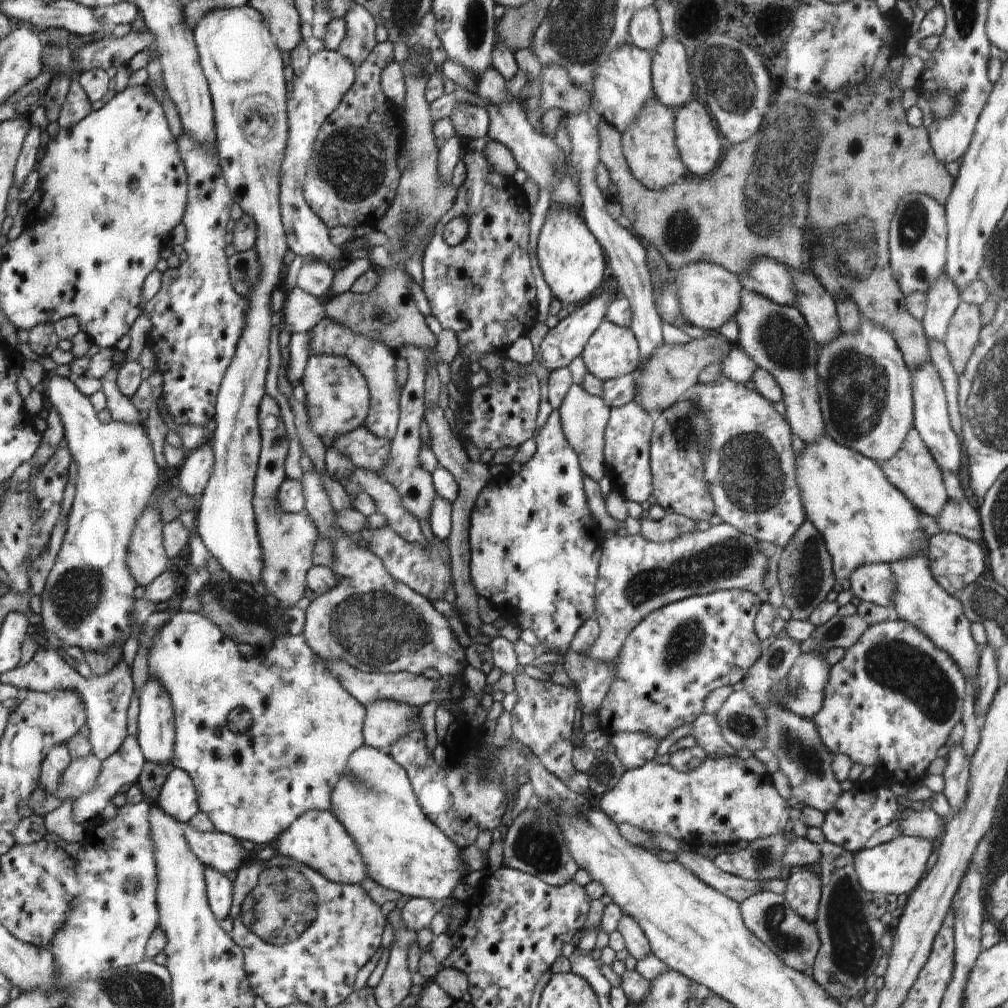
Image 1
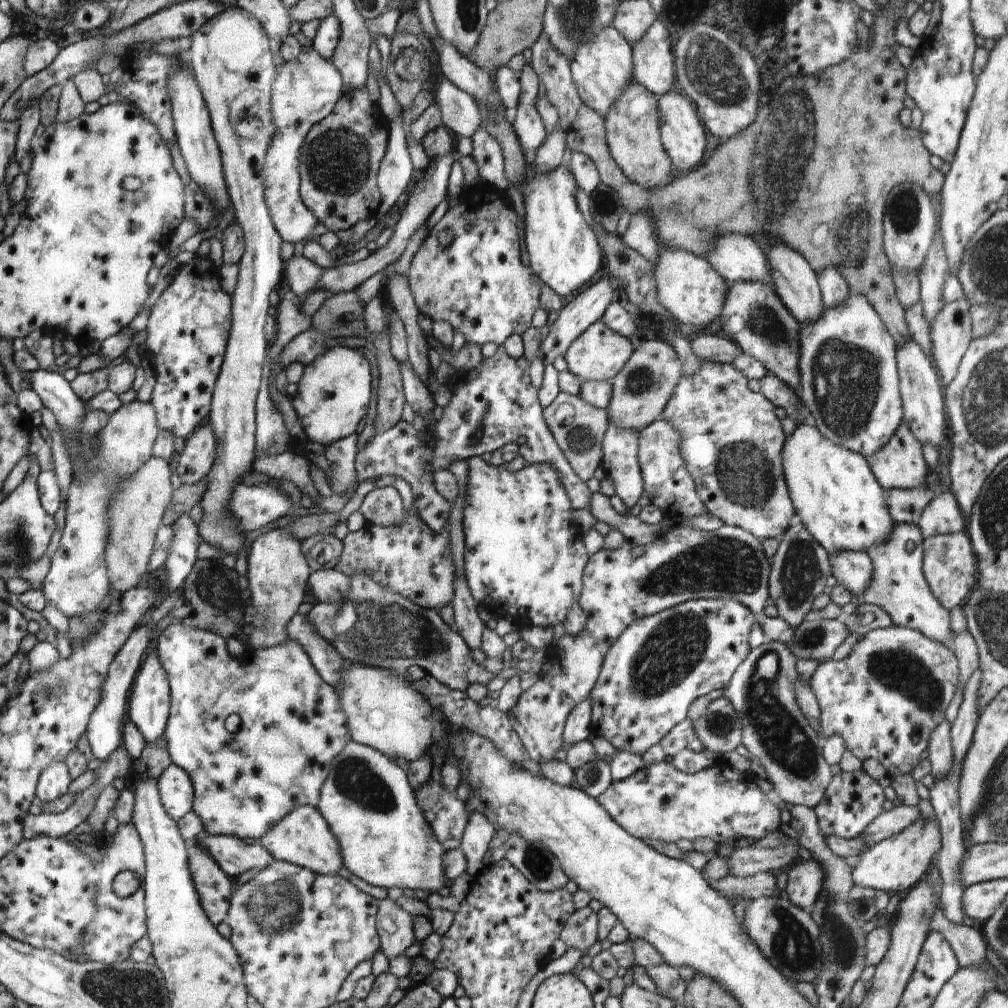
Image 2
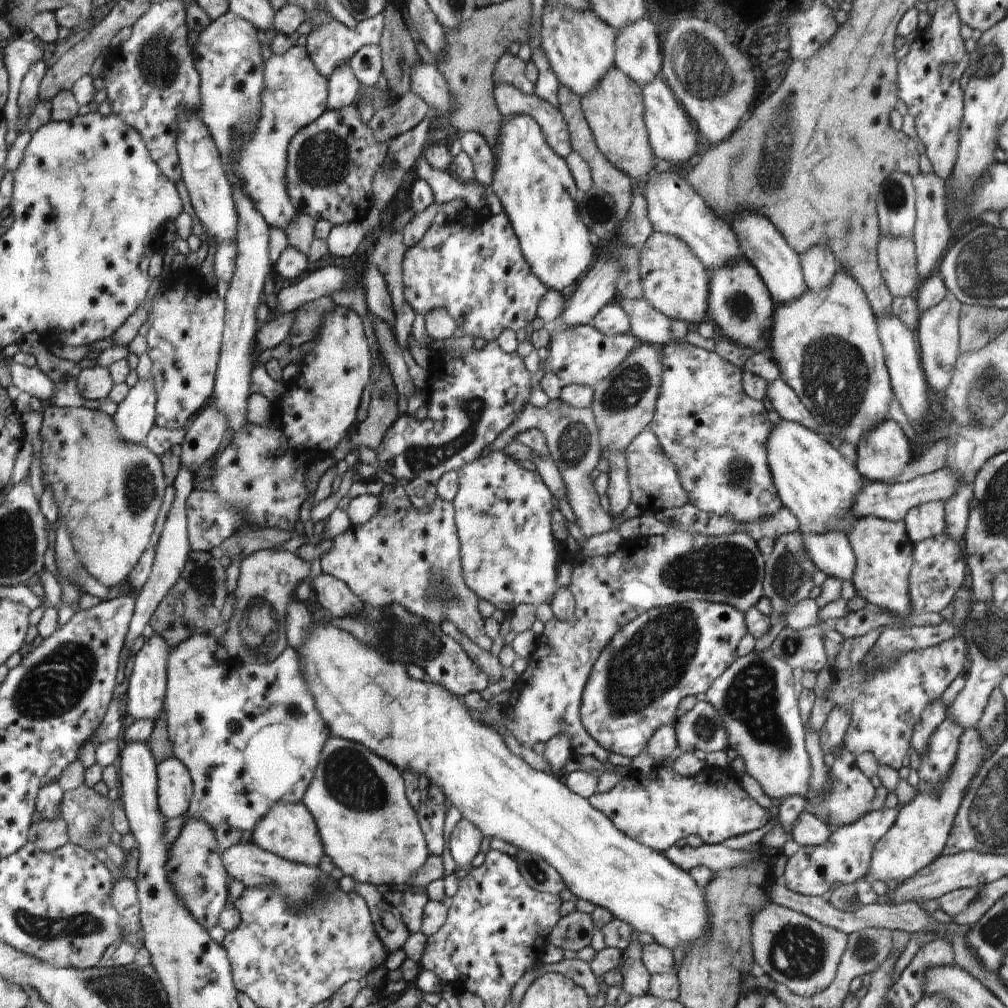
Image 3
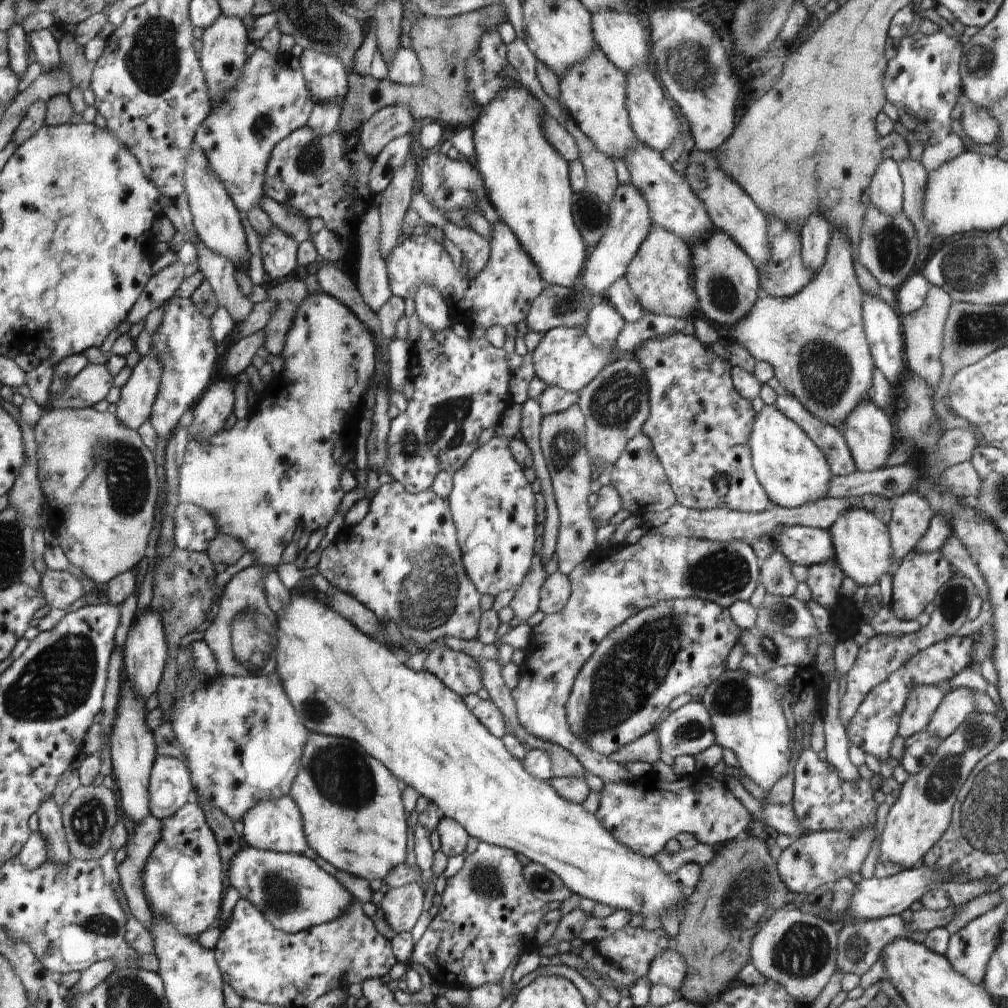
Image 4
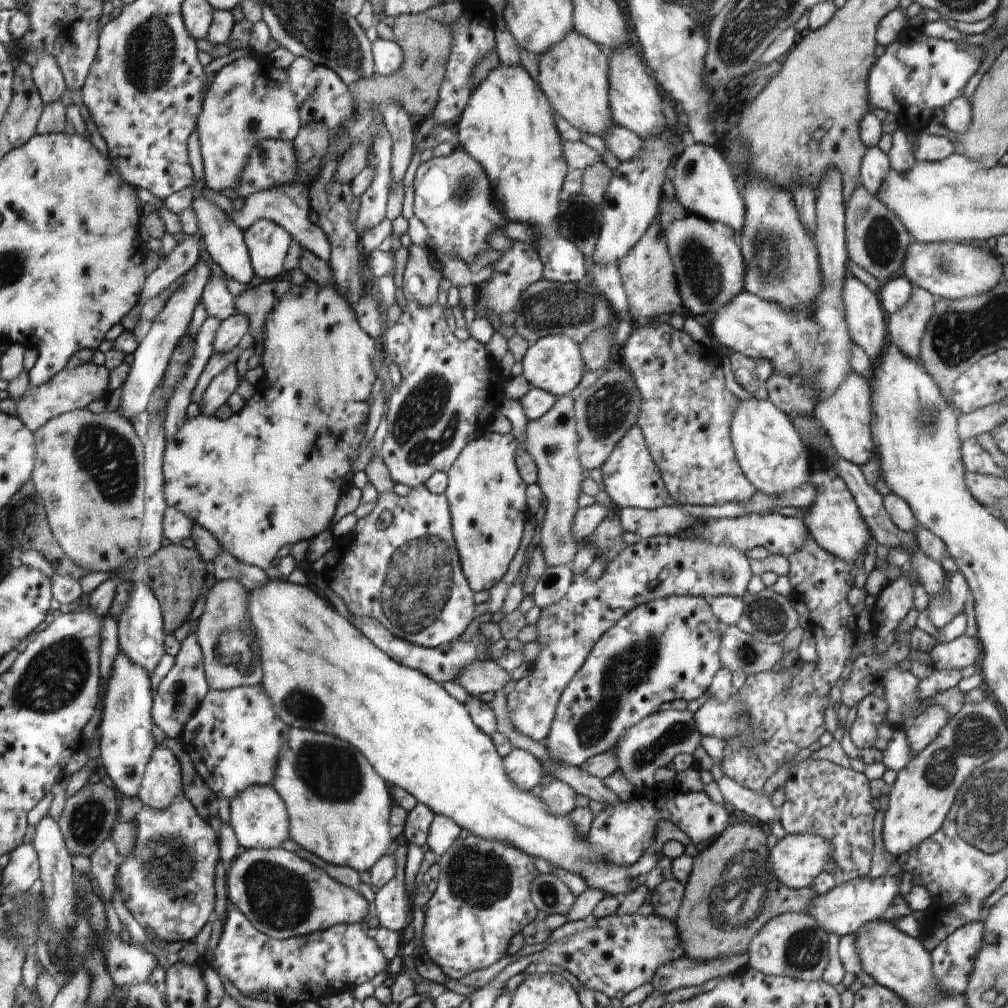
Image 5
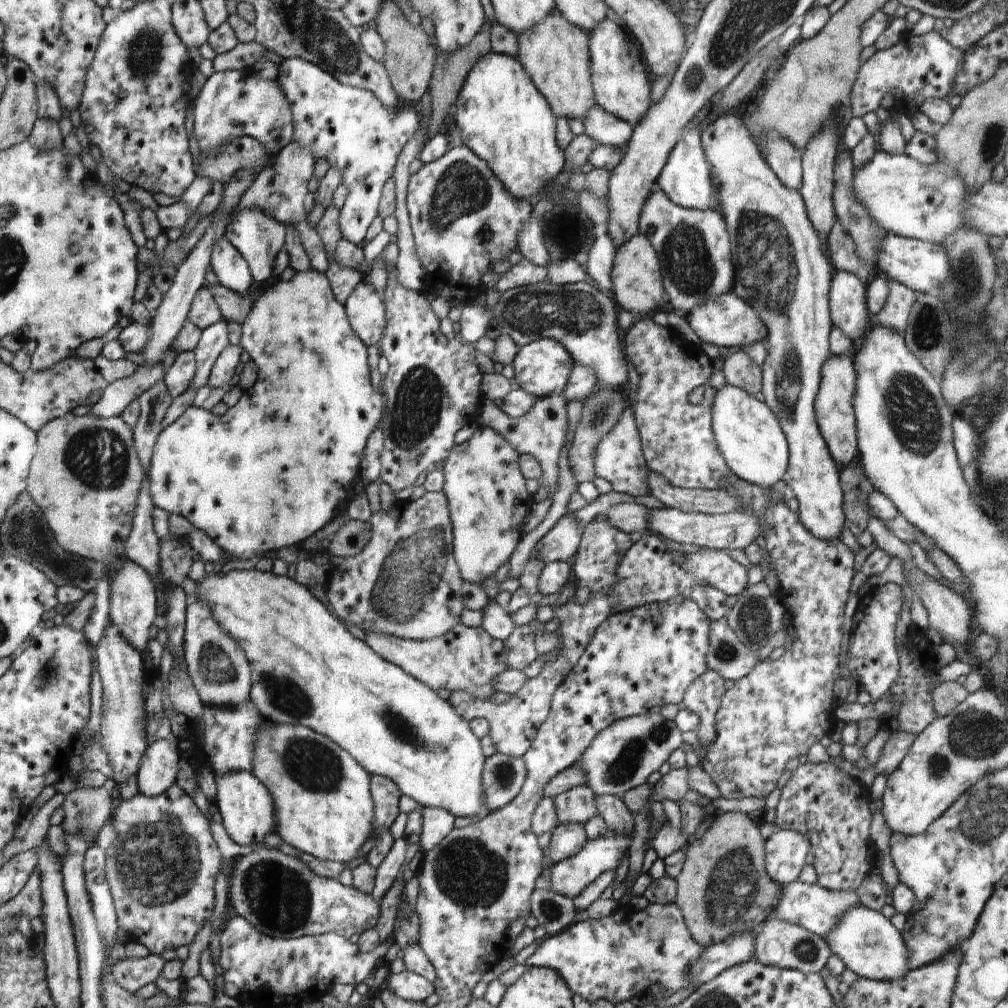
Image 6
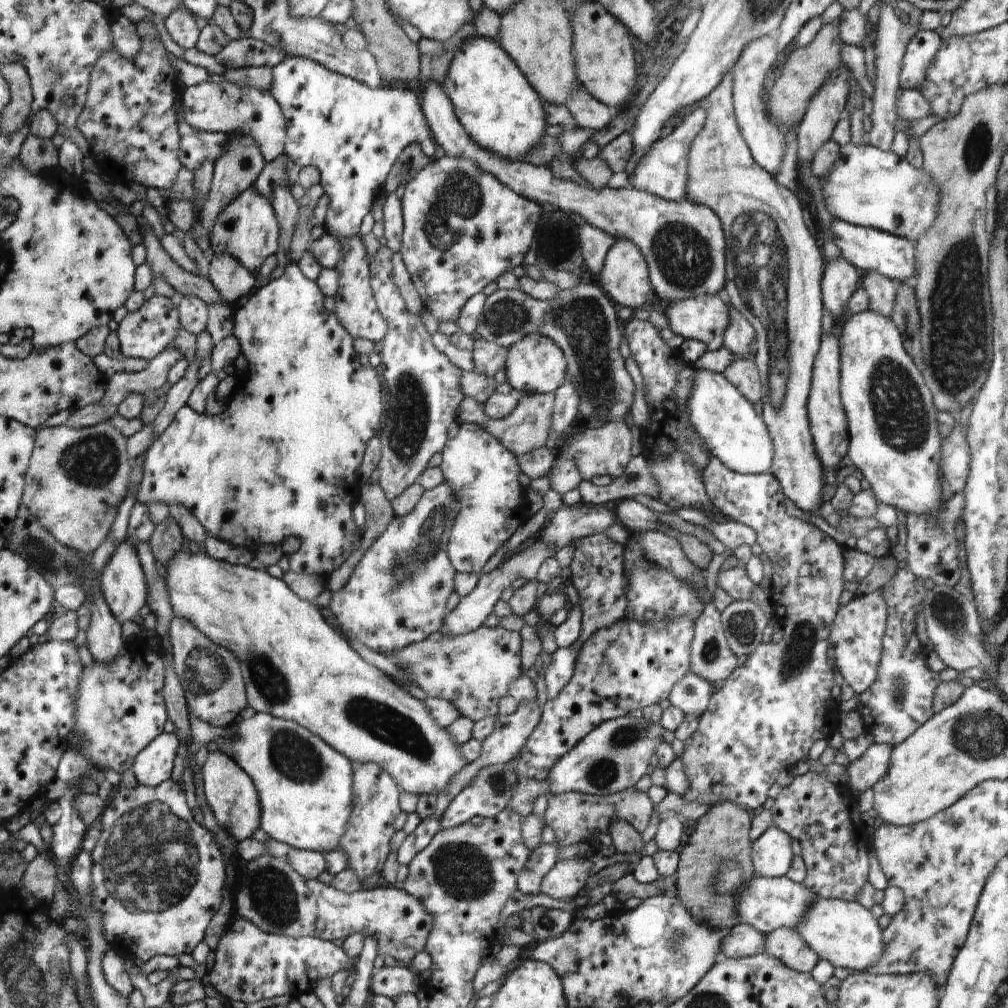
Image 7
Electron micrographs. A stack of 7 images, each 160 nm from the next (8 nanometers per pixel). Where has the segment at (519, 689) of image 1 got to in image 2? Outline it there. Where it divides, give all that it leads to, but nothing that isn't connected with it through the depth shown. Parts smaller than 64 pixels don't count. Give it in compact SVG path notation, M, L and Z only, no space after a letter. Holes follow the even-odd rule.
M677 522L671 530L666 531L664 534L662 534L662 536L656 538L656 540L649 545L637 545L636 543L626 540L622 546L616 550L604 550L602 548L590 556L586 566L584 567L582 580L583 585L581 588L581 593L579 594L579 600L577 602L582 607L582 610L585 612L587 618L584 628L575 635L569 635L564 631L558 630L556 641L554 642L554 650L556 650L558 653L558 663L554 662L554 664L551 664L551 668L544 674L541 674L533 686L528 688L526 691L522 691L522 694L520 694L518 697L516 706L513 706L512 710L507 712L512 728L519 736L520 742L523 742L523 747L526 749L527 756L537 763L554 758L554 753L556 750L561 748L562 731L568 715L572 712L572 709L577 704L580 704L584 699L588 698L591 690L596 684L597 678L599 677L599 672L602 668L602 663L604 662L604 657L606 656L607 650L612 646L613 642L616 642L616 639L623 633L623 630L631 624L631 622L634 622L639 618L652 616L653 614L663 611L664 609L669 609L670 607L692 599L736 599L744 606L747 606L754 613L754 615L761 615L764 607L770 601L769 574L771 569L771 559L765 555L761 541L761 539L754 536L751 532L732 525L723 524L720 528L718 528L718 530L715 531L701 531L700 529L683 526Z

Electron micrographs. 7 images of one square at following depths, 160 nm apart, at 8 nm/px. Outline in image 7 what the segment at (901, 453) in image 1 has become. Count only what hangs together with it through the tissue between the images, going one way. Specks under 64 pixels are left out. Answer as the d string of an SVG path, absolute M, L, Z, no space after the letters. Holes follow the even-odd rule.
M822 333L813 364L811 385L807 398L807 415L817 457L823 468L839 466L849 447L846 413L840 394L840 347L836 333Z

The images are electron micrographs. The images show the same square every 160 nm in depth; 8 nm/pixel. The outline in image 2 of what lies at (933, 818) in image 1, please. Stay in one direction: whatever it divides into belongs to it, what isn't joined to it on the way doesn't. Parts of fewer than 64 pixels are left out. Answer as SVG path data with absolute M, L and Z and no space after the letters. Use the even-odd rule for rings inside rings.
M906 805L894 806L891 810L882 811L872 822L860 833L863 839L863 850L867 851L881 840L890 838L899 832L902 832L911 825L912 822L922 817L918 807Z

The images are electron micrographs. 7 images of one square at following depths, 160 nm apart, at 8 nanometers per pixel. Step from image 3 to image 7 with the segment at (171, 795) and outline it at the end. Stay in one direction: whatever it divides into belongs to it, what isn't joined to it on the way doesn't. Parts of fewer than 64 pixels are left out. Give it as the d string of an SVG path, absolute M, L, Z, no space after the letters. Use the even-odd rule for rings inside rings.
M164 733L154 738L141 750L132 763L132 772L138 783L155 787L170 779L172 762L176 758L178 738L176 734Z

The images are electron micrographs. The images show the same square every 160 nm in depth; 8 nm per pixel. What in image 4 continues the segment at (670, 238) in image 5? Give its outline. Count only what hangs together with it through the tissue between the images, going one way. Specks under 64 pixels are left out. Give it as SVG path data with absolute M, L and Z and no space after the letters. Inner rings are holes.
M716 228L708 237L692 243L689 249L693 268L693 289L699 300L698 308L704 312L711 324L725 332L740 318L744 318L755 304L761 288L759 270L756 270L752 259L728 233Z

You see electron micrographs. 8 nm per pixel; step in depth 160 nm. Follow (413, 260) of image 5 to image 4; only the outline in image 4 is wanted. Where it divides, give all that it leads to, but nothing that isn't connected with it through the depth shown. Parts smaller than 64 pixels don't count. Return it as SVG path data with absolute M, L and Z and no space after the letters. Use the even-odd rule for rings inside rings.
M421 283L415 292L414 304L419 320L430 330L452 326L448 305L436 287Z

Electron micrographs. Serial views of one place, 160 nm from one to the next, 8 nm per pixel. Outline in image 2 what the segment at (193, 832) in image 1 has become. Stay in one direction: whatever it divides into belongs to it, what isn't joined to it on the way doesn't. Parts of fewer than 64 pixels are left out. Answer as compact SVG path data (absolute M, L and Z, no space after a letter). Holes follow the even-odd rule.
M202 834L186 843L188 847L192 845L203 847L225 872L232 875L232 878L239 877L248 870L258 874L268 869L268 866L276 859L260 841L256 840L248 844L230 835Z

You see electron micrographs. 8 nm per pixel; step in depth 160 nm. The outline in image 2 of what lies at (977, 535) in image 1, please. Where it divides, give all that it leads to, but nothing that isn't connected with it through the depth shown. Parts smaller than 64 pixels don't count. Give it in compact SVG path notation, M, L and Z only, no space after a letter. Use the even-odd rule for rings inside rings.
M948 490L938 494L923 508L916 526L925 539L932 535L966 532L966 518L962 516L954 495Z

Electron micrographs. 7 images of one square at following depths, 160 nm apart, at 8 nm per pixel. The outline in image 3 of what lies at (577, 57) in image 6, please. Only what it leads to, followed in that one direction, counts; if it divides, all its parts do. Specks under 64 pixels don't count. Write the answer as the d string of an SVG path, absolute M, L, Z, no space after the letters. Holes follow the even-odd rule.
M614 66L603 76L599 85L596 85L587 95L581 96L581 107L598 150L618 170L625 172L630 178L637 178L638 180L646 178L648 171L654 169L658 160L650 148L646 125L644 124L641 85L636 84L627 74Z

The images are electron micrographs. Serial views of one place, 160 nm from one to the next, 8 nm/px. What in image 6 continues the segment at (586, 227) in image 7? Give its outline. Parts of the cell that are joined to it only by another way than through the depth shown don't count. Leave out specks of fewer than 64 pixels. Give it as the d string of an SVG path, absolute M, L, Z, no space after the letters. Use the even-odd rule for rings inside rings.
M608 234L594 238L588 254L588 261L584 269L592 280L598 284L597 288L605 293L612 293L611 270L616 256L617 246Z

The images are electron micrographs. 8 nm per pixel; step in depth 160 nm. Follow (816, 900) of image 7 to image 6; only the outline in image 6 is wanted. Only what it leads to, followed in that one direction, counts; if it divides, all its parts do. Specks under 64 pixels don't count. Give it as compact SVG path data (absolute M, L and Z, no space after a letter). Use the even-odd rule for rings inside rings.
M856 905L848 909L835 929L830 929L823 938L834 953L859 977L868 979L884 979L885 981L899 980L910 970L907 948L900 934L890 919L884 917L880 911L868 909L864 905Z

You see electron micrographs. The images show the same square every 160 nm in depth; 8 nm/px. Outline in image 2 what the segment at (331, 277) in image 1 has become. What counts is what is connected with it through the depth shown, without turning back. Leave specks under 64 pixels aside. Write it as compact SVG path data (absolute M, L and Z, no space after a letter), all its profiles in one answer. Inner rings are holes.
M294 255L287 264L284 276L288 280L291 291L303 299L318 286L319 278L324 274L324 269L314 264L304 255Z

